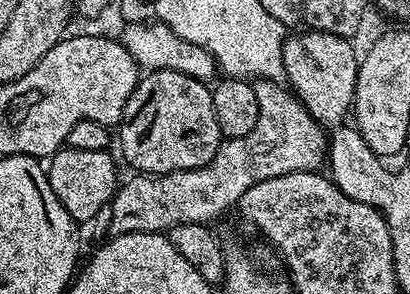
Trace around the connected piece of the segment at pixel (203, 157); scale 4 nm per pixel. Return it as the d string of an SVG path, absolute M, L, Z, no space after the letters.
M153 71L144 74L137 86L133 89L133 93L129 97L129 101L123 110L123 118L117 124L117 147L123 150L123 155L127 158L127 163L136 172L145 175L164 175L165 173L173 173L174 171L188 171L189 169L197 169L203 167L217 153L221 142L219 134L219 126L217 125L217 113L213 113L213 97L211 96L211 87L204 80L194 79L185 73L177 73L176 71Z

